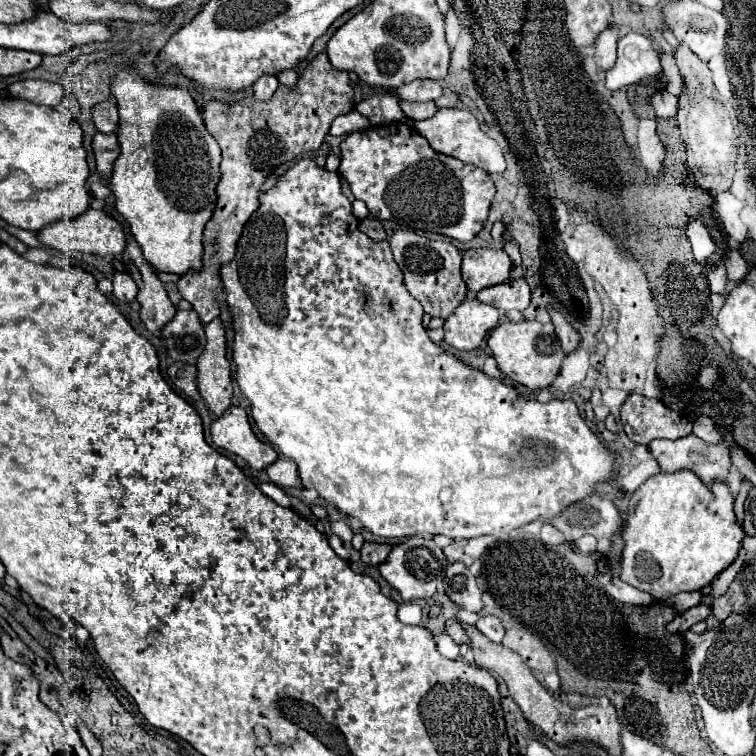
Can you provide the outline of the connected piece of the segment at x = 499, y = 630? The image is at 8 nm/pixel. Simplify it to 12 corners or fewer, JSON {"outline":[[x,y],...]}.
{"outline":[[481,616],[477,626],[489,640],[505,634],[497,616]]}

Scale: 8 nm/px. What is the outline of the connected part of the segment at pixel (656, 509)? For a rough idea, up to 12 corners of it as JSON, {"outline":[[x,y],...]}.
{"outline":[[655,474],[631,494],[621,580],[709,586],[745,532],[725,482]]}

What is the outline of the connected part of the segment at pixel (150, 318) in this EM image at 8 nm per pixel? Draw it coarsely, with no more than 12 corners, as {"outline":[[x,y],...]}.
{"outline":[[127,232],[121,260],[139,288],[139,316],[159,336],[175,306]]}

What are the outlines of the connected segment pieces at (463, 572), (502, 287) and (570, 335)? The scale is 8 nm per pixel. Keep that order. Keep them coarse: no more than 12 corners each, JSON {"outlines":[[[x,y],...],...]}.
{"outlines":[[[461,562],[447,568],[445,590],[459,608],[483,608],[477,578]],[[525,278],[477,292],[501,312],[525,310],[531,292]],[[549,310],[565,354],[579,346],[577,330],[561,312]]]}

